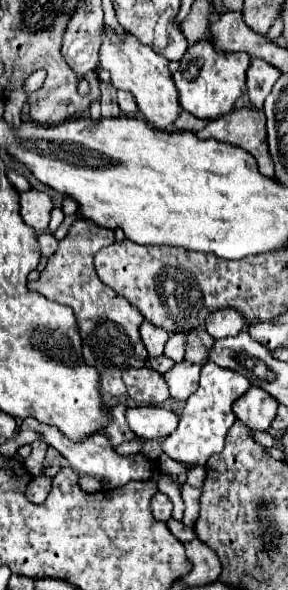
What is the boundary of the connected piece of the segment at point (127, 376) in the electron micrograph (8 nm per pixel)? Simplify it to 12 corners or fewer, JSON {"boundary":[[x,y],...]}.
{"boundary":[[150,367],[128,369],[128,395],[144,405],[170,397],[168,383]]}

